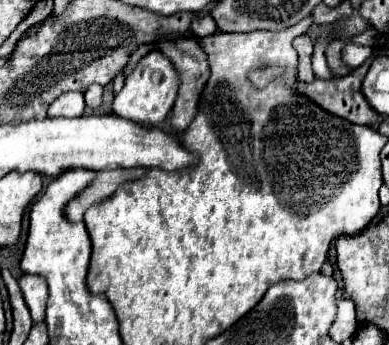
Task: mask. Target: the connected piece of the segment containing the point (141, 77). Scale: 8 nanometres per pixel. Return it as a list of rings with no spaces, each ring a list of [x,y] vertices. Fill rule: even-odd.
[[[149,52],[139,60],[131,76],[125,80],[123,90],[113,100],[113,114],[119,118],[127,118],[139,126],[157,126],[165,120],[167,112],[175,102],[175,84],[179,78],[175,76],[175,68],[161,52]]]

